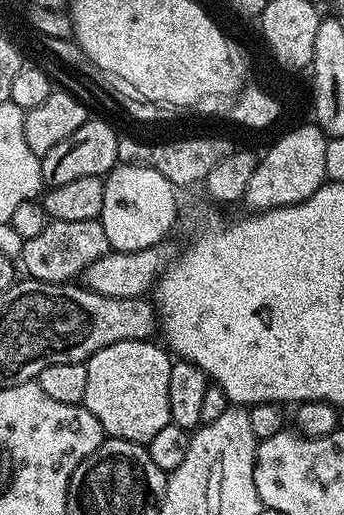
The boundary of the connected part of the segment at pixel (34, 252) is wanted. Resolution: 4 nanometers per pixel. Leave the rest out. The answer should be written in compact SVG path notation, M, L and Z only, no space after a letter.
M51 220L36 232L32 238L28 237L23 244L23 252L21 255L21 266L25 271L26 277L36 278L42 282L61 282L70 283L72 280L78 279L85 272L85 268L89 268L95 260L101 260L101 256L105 256L111 250L109 240L105 240L105 228L97 220L61 220L60 222Z

